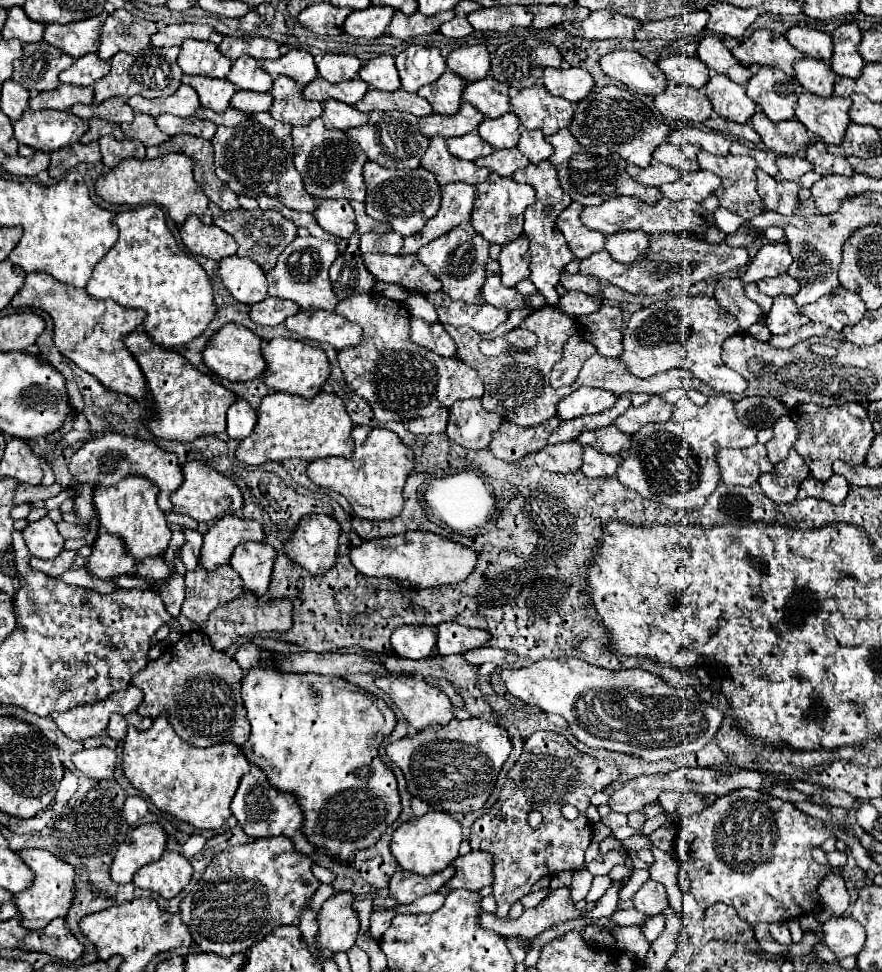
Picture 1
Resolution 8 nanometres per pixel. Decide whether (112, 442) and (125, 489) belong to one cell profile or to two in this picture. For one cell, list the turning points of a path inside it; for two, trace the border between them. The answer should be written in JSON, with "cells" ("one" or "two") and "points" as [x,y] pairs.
{"cells":"two","points":[[94,488],[112,487],[119,483],[121,479],[126,479],[131,475],[145,477],[145,479],[149,479],[158,487],[157,505],[164,512]]}

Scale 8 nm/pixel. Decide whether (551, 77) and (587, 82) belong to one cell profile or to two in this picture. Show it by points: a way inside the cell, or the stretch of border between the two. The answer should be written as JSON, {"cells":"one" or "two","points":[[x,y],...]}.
{"cells":"one","points":[[569,83]]}

